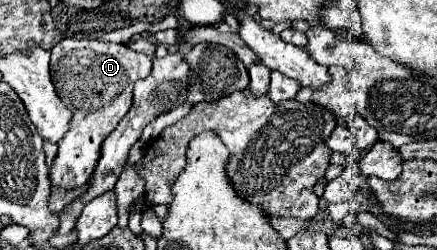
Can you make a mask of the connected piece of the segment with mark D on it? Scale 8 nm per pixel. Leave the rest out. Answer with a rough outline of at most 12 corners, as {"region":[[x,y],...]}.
{"region":[[59,40],[51,78],[73,112],[53,186],[89,182],[153,58]]}

